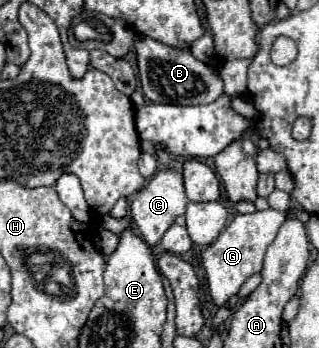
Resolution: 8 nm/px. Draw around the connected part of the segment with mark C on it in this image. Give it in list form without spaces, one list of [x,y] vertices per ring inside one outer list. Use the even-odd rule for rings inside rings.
[[[161,169],[155,173],[155,177],[147,183],[145,189],[141,189],[139,193],[133,195],[133,201],[131,201],[133,225],[137,225],[145,243],[149,247],[155,247],[161,241],[161,237],[165,235],[165,231],[173,225],[173,221],[185,213],[187,203],[189,203],[189,199],[185,195],[181,173],[175,169]]]

